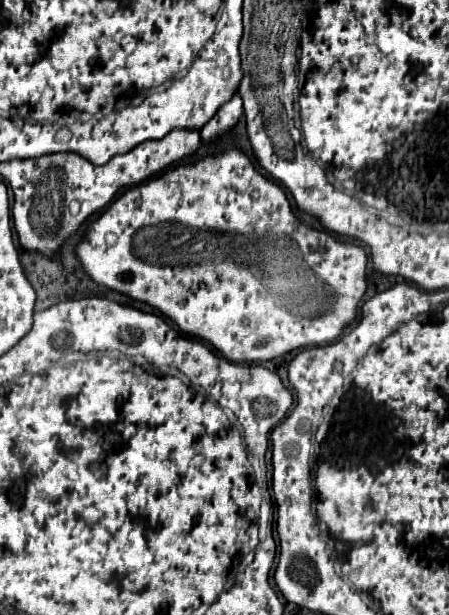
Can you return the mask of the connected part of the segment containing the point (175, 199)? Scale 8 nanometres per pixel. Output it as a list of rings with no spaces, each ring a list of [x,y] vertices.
[[[222,147],[218,151],[215,150],[210,153],[209,157],[195,159],[184,165],[179,164],[168,168],[159,177],[153,177],[151,181],[145,181],[139,187],[135,185],[135,187],[127,189],[125,195],[121,195],[117,201],[113,201],[109,205],[109,209],[103,211],[89,225],[87,237],[77,247],[77,255],[83,263],[83,269],[87,271],[87,275],[93,281],[107,285],[113,291],[125,293],[137,301],[145,301],[145,303],[157,307],[161,313],[171,317],[179,325],[181,331],[209,341],[215,349],[219,349],[233,363],[269,361],[269,359],[281,357],[281,355],[285,355],[293,349],[299,349],[299,347],[331,343],[333,339],[337,339],[341,335],[343,327],[351,325],[357,319],[359,303],[361,303],[361,297],[365,295],[365,289],[367,289],[367,281],[365,281],[367,257],[365,257],[365,251],[353,243],[343,243],[343,241],[331,237],[329,233],[315,231],[315,229],[309,229],[307,225],[299,223],[299,219],[291,211],[289,201],[287,201],[285,193],[281,191],[281,187],[277,187],[273,181],[265,179],[251,165],[251,161],[234,147]]]

